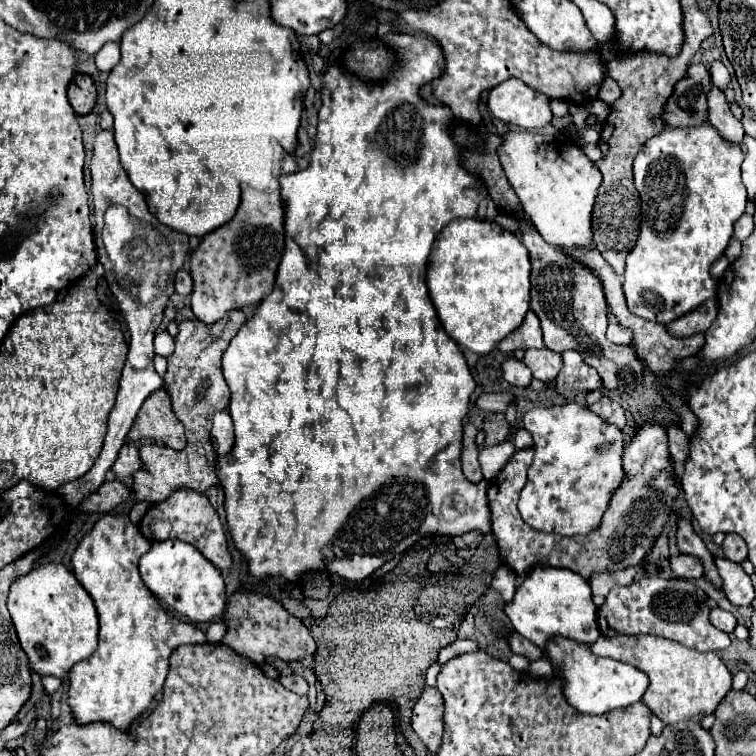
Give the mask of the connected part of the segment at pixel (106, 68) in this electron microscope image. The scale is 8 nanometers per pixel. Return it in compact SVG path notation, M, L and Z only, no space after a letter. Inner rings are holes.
M106 42L94 56L98 72L110 72L118 64L118 60L120 60L120 46L116 42Z

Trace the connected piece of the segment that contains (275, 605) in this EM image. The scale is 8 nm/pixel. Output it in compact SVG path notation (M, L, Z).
M246 590L234 592L230 598L228 614L222 618L222 622L226 624L226 634L222 642L232 650L236 650L238 654L250 658L258 666L262 666L264 660L270 656L290 664L306 656L314 656L316 652L316 642L310 636L308 628L296 616L292 616L278 600L262 596L258 592L246 592Z

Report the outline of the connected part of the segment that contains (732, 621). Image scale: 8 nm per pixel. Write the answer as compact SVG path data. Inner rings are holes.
M716 606L716 608L710 610L710 622L712 622L716 628L720 628L720 630L724 630L724 632L728 632L728 634L732 634L732 630L734 630L734 626L736 626L736 618L734 618L730 612L726 612L724 608L720 608L720 606Z

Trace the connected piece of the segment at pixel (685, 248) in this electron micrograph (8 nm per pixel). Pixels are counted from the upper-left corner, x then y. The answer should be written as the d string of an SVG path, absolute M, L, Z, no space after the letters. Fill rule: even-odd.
M710 124L688 128L664 128L652 136L634 158L634 186L642 198L640 236L632 252L626 256L624 296L632 314L650 322L668 324L716 294L716 282L710 276L710 266L726 250L732 238L734 222L744 214L746 188L740 178L744 152L734 142L728 142Z

